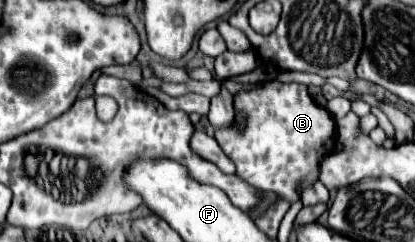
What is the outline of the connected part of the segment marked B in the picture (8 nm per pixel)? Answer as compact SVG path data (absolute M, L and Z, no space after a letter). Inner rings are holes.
M277 80L267 82L265 86L249 92L239 92L235 96L235 110L241 108L247 112L247 128L243 132L235 130L235 124L231 124L225 130L215 132L215 140L219 142L221 150L227 158L233 160L237 168L237 176L251 184L257 190L269 190L279 196L285 196L287 200L297 200L297 184L303 182L303 188L309 186L319 178L319 166L325 156L333 152L335 146L335 122L327 110L321 110L313 98L307 92L307 86L303 84L281 84Z

